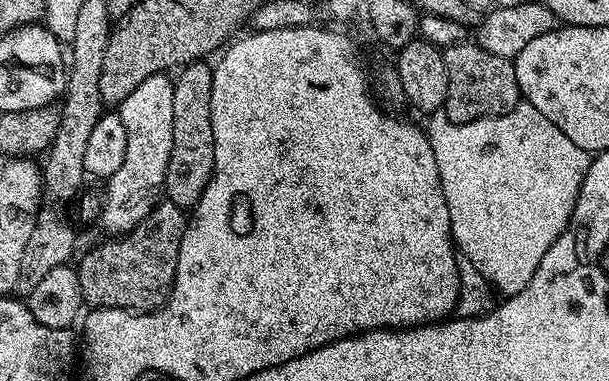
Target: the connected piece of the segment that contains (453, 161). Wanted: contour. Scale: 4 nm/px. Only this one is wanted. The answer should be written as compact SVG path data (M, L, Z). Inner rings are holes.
M525 100L495 118L453 122L444 112L435 112L429 115L428 122L430 126L425 127L425 132L436 156L455 247L461 257L476 264L476 272L480 272L499 295L520 293L528 280L532 280L536 268L540 268L544 252L548 252L548 248L552 248L555 240L566 231L592 161L591 151L580 148L580 144L572 144L552 120L536 112L536 108Z

